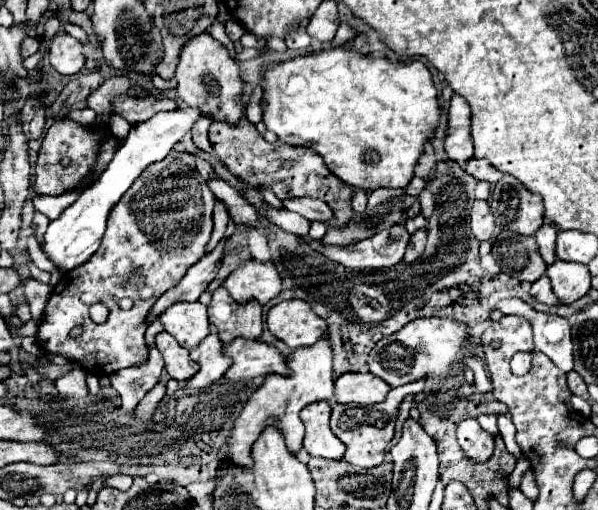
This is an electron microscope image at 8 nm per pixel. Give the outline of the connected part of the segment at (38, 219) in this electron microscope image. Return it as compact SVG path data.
M35 212L35 214L33 214L33 224L37 226L35 238L37 238L37 242L41 244L41 242L43 242L43 234L45 234L45 230L47 230L47 226L49 226L49 218L43 216L41 212Z

